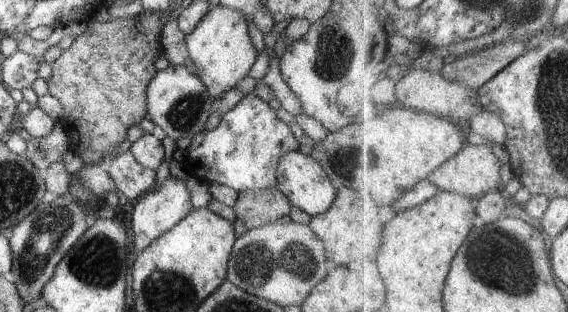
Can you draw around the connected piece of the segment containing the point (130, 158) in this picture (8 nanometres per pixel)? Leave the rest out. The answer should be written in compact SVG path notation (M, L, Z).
M130 150L108 160L105 167L117 185L118 193L130 199L144 195L156 183L156 172L138 163Z

